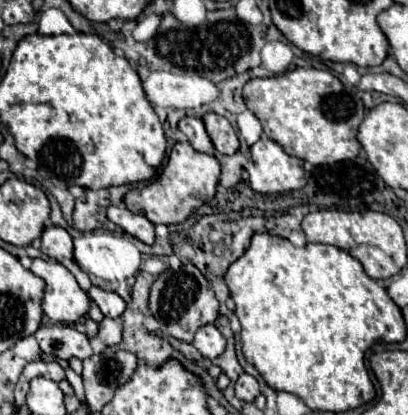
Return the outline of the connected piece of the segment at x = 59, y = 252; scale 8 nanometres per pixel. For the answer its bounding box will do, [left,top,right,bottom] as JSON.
[41,225,92,292]

